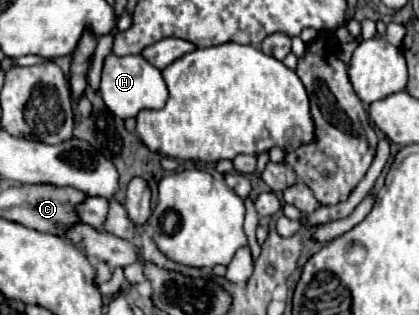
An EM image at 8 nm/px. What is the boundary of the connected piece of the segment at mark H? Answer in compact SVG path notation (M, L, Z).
M107 56L103 66L103 78L101 78L101 96L105 106L119 118L133 118L141 110L157 110L163 108L167 102L167 84L161 76L161 70L149 64L143 56Z

